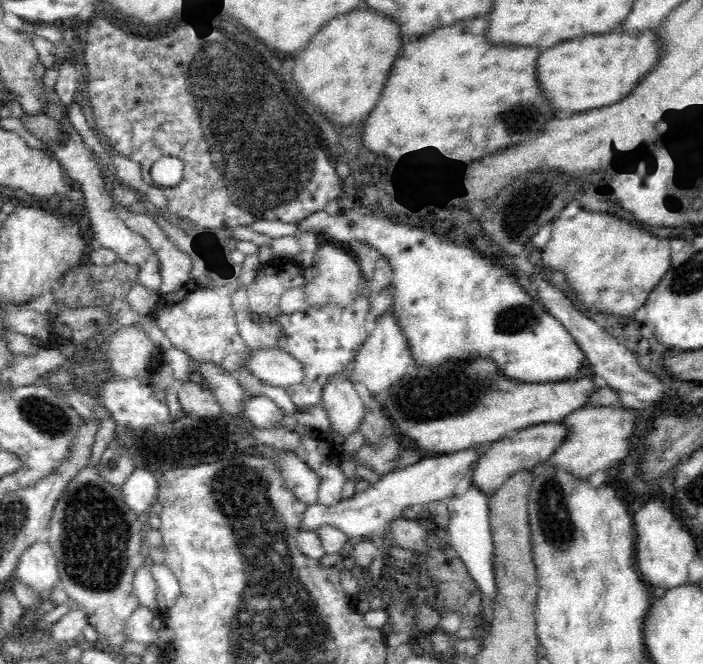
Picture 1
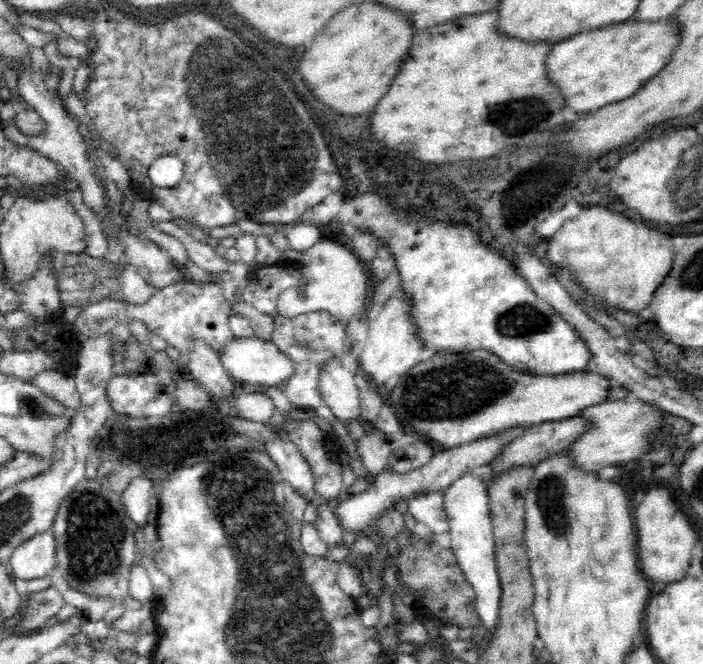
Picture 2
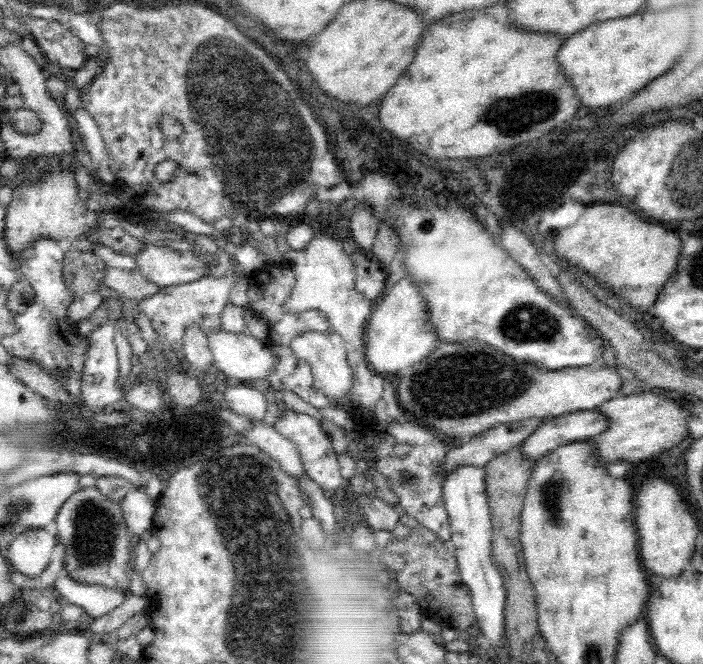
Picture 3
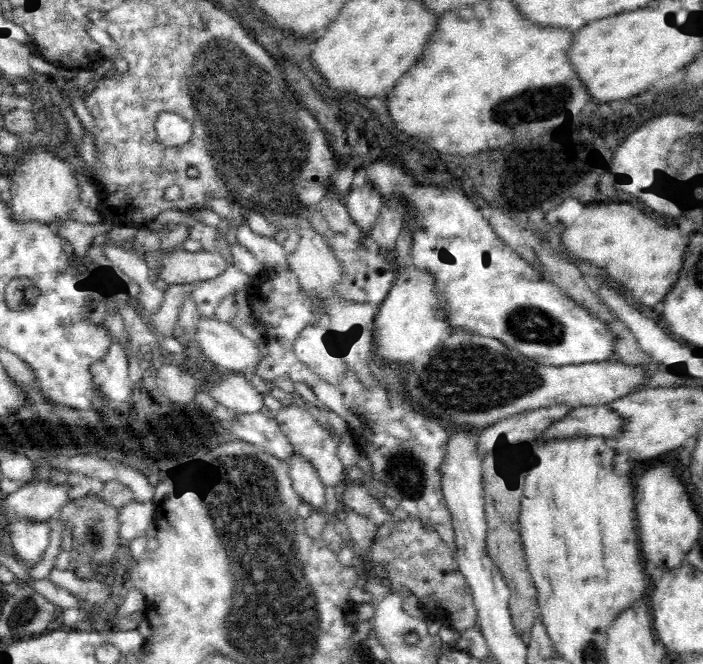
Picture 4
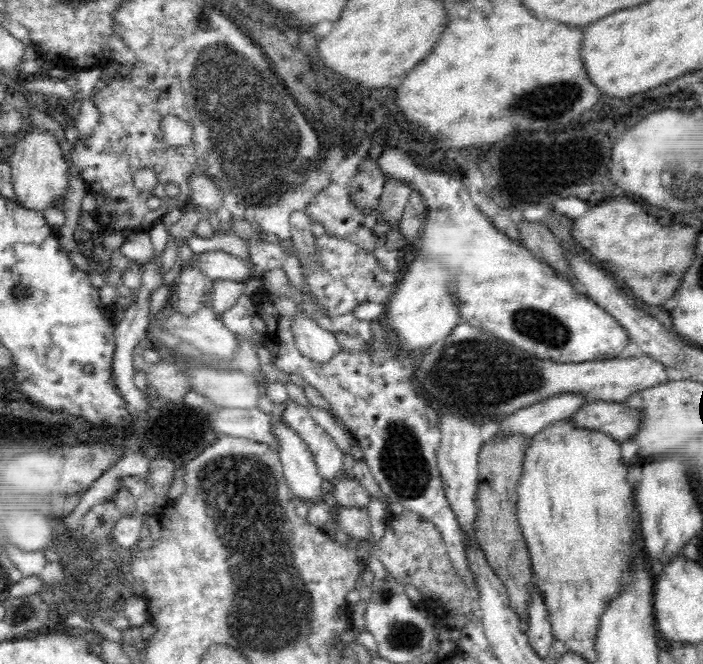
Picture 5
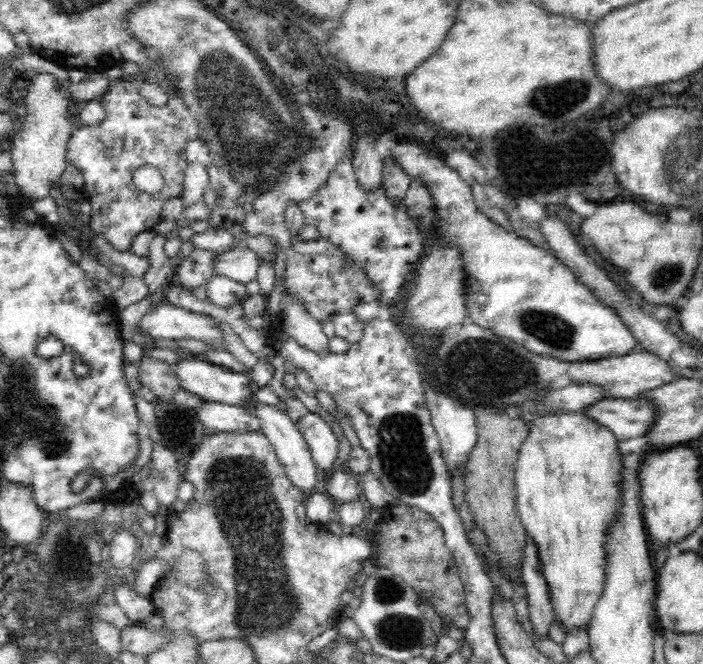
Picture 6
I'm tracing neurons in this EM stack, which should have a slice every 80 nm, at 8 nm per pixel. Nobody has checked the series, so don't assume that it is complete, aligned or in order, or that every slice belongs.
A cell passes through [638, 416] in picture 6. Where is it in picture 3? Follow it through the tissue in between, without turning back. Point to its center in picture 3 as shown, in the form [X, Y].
[554, 432]

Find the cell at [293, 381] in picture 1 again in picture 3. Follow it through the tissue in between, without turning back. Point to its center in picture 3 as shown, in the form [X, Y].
[240, 357]

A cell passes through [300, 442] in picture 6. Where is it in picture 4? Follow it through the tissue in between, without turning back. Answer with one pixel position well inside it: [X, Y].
[307, 484]

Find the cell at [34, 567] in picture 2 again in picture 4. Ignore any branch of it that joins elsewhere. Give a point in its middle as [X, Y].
[30, 539]

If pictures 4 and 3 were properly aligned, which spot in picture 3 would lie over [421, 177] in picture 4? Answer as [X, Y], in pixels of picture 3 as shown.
[421, 177]

